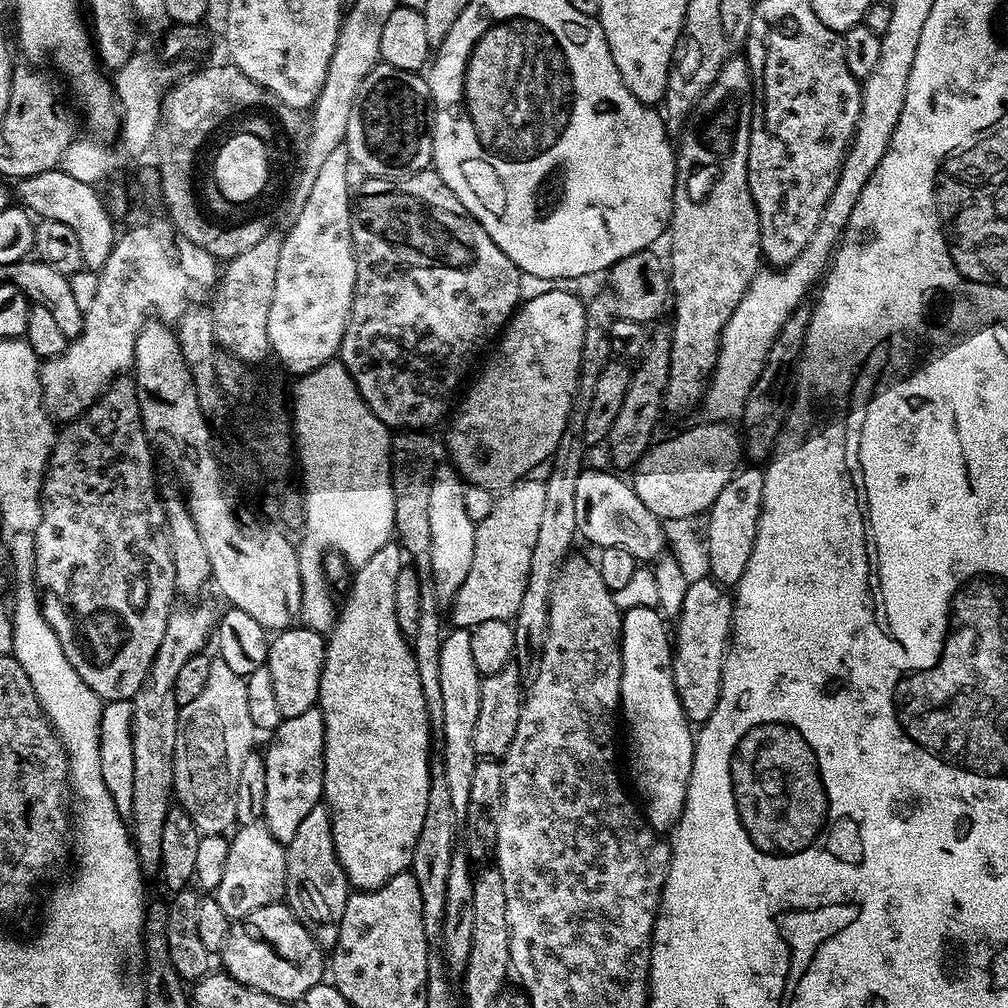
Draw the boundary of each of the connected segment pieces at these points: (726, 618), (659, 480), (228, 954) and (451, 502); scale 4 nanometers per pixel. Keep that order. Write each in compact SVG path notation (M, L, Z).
M708 575L690 584L681 614L674 620L674 686L685 718L692 726L705 724L710 714L714 714L714 706L718 706L724 655L728 653L728 638L732 635L732 601L726 588Z
M703 422L672 436L669 440L653 443L644 457L636 463L630 476L630 483L643 506L663 522L668 519L690 519L707 513L709 508L722 493L722 488L730 482L741 467L742 461L742 436L736 432L728 422Z
M281 902L258 906L258 910L250 910L250 914L233 919L229 926L228 939L218 953L218 959L224 963L221 964L223 971L242 982L242 986L262 990L262 994L271 994L273 998L300 1002L306 992L326 976L326 952L316 944L319 944L317 937L292 913L287 902Z
M441 463L432 474L429 502L430 570L433 590L440 602L451 602L455 598L458 586L462 586L466 573L470 570L470 562L474 558L476 525L466 514L463 502L465 487L465 481L451 463Z

